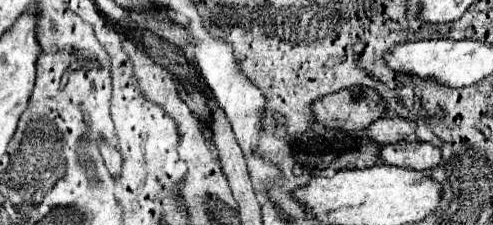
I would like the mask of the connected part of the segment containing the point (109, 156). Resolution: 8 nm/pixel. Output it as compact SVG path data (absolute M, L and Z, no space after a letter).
M97 139L97 143L99 143L99 151L101 151L101 157L103 157L109 173L111 175L119 173L119 151L115 147L111 147L105 139Z

